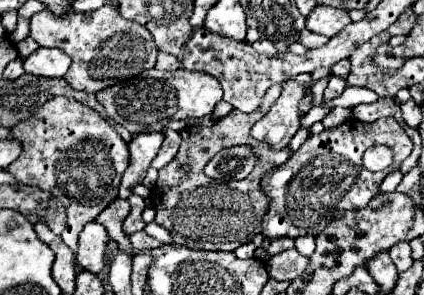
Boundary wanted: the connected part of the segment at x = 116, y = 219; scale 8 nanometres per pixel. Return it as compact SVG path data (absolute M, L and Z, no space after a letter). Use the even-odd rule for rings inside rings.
M113 200L99 216L97 216L97 222L103 224L109 232L109 236L125 250L129 250L133 254L133 248L131 248L131 242L125 238L125 236L119 236L119 230L121 230L121 224L125 220L125 216L129 214L129 202L127 200Z

